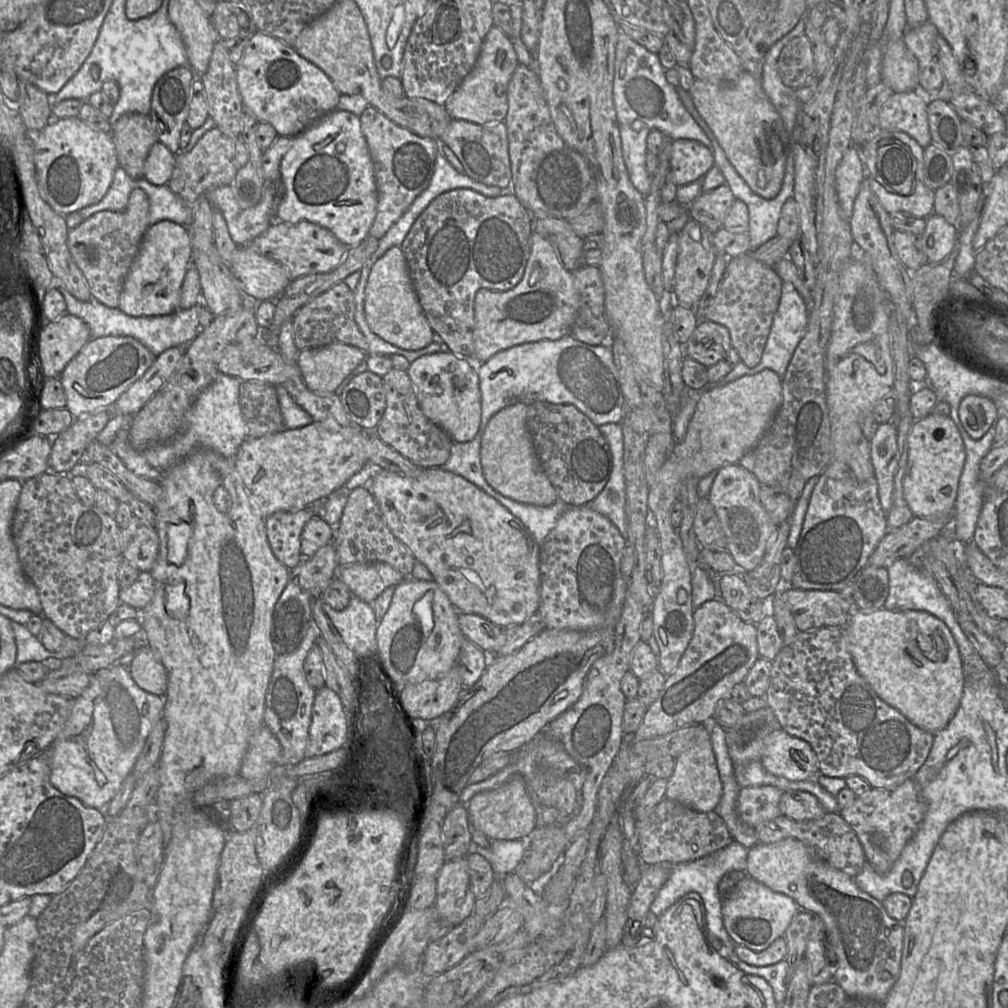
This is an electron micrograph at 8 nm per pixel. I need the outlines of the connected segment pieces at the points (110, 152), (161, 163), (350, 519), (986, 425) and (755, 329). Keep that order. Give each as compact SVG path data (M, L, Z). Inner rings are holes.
M78 117L53 119L40 131L35 144L34 164L42 199L63 216L98 203L108 191L119 167L111 134L93 129Z
M159 140L146 158L143 177L156 186L167 185L175 165L175 155Z
M369 486L348 493L348 500L338 525L334 526L333 543L340 566L354 563L383 562L404 576L410 576L416 562L411 551L389 529Z
M976 394L965 396L958 412L966 433L974 440L981 439L1002 414L992 399Z
M749 252L728 258L718 292L705 310L704 318L700 318L721 324L729 330L732 348L748 367L756 366L761 360L779 306L782 283L774 267L755 259Z

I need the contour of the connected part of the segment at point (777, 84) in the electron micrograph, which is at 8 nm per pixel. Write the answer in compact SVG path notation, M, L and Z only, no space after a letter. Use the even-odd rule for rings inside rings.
M807 7L796 26L767 51L762 72L762 86L770 102L781 116L786 131L791 134L801 102L795 89L786 86L779 75L778 58L782 48L794 37L804 34Z

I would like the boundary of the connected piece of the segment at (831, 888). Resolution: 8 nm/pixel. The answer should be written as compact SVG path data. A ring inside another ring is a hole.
M787 838L773 844L758 843L748 850L746 873L772 891L793 899L801 908L819 916L826 927L838 958L836 981L848 997L871 999L883 1003L897 981L901 970L904 941L903 923L891 918L880 901L862 891L855 879L821 858L803 842Z

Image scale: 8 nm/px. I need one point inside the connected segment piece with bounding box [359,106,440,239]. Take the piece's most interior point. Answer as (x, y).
(403, 161)

